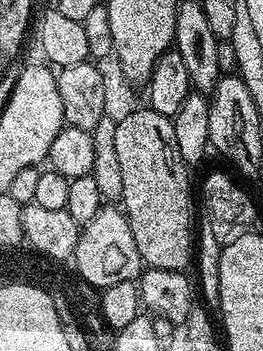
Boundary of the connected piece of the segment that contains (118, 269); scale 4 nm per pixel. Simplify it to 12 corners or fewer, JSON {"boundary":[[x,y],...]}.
{"boundary":[[104,204],[80,228],[75,260],[95,290],[144,268],[127,214]]}

